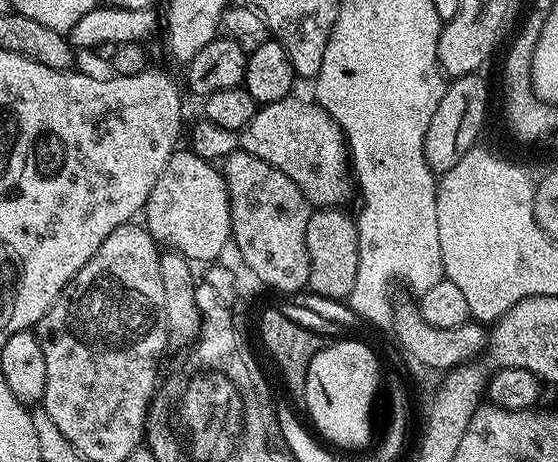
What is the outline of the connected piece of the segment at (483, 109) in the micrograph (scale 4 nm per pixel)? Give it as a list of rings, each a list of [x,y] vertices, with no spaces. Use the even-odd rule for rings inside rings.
[[[476,73],[455,78],[445,88],[444,98],[430,119],[430,127],[424,136],[424,163],[437,175],[443,175],[462,159],[462,155],[477,144],[476,136],[484,125],[488,113],[488,85]]]

